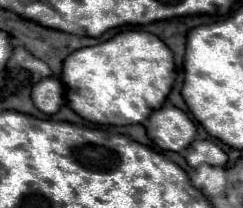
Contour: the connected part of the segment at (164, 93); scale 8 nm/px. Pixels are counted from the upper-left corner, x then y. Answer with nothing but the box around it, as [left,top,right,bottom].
[62,30,174,126]

